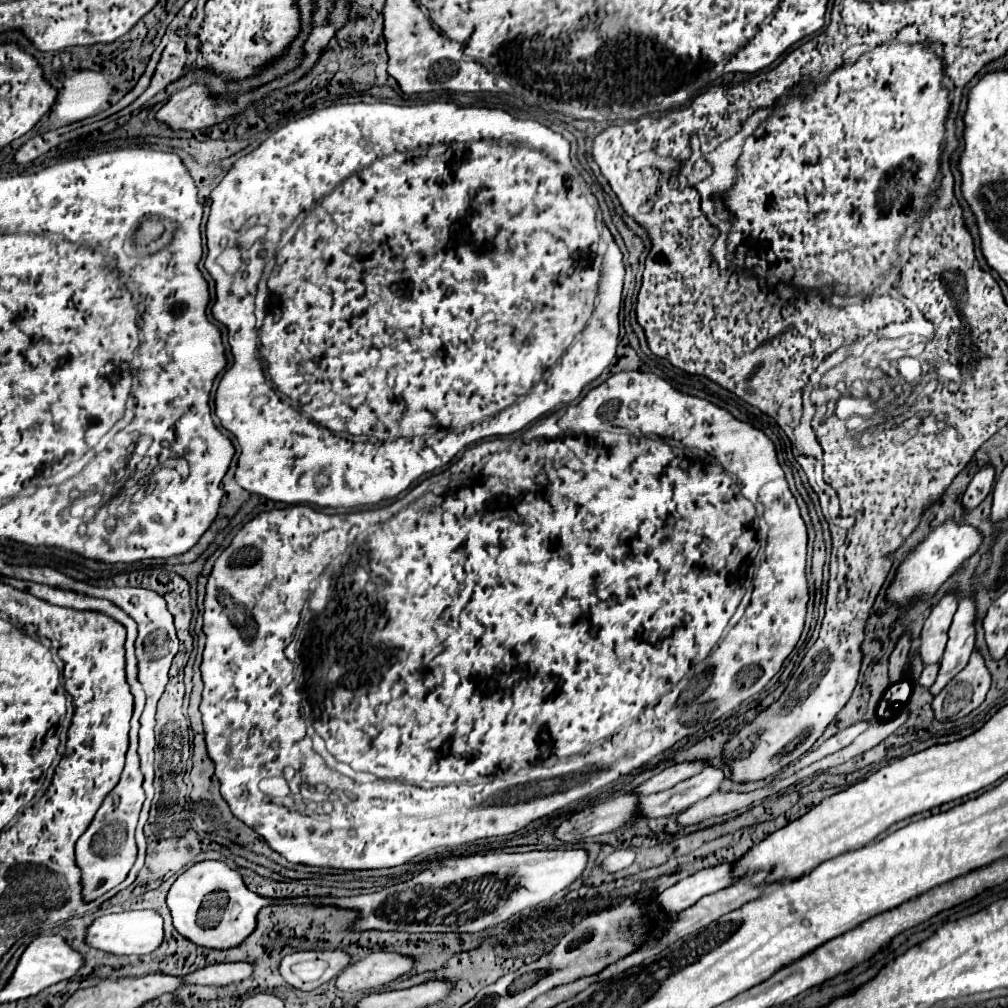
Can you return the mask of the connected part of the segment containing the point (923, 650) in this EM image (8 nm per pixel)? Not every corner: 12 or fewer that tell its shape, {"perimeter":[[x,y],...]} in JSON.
{"perimeter":[[954,596],[934,606],[920,634],[924,666],[940,664],[958,608]]}

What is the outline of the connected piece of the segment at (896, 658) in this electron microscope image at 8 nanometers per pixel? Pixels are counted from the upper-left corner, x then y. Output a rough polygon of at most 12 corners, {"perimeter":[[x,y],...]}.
{"perimeter":[[900,636],[890,656],[890,684],[904,678],[910,636]]}

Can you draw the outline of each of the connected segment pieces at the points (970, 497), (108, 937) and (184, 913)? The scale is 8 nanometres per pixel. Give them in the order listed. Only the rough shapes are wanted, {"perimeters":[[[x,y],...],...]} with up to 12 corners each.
{"perimeters":[[[986,464],[968,484],[962,500],[978,506],[994,486],[994,466]],[[150,910],[102,916],[86,942],[138,958],[164,940],[162,918]],[[200,862],[168,892],[174,928],[228,950],[266,898],[224,862]]]}

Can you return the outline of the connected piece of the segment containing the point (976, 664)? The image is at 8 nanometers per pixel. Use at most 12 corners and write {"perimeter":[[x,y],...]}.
{"perimeter":[[974,650],[932,702],[934,720],[968,716],[984,702],[990,672]]}

